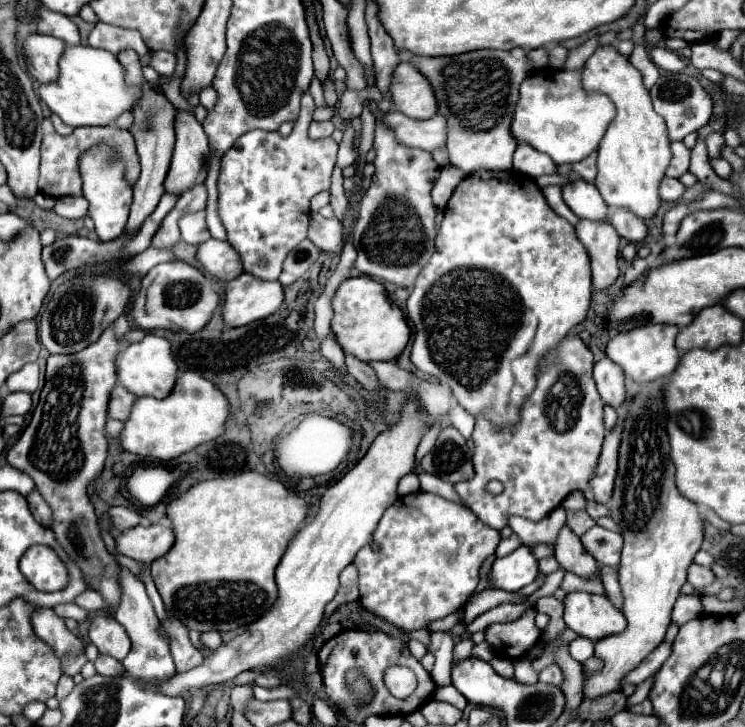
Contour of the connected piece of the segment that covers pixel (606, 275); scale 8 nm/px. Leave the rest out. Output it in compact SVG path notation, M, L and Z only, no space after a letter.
M585 219L575 229L591 259L593 289L609 289L619 277L619 235L611 223L591 223Z

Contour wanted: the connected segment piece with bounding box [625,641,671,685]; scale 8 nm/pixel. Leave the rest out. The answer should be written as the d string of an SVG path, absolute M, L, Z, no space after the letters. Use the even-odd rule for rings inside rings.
M663 641L655 651L651 651L651 653L639 663L637 669L633 669L633 671L625 677L625 683L635 683L635 685L639 685L639 683L645 681L647 677L655 675L655 673L661 669L661 665L667 661L669 655L671 655L671 643Z

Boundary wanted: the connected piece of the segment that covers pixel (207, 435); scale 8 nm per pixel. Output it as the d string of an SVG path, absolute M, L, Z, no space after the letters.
M187 371L177 379L177 385L167 399L139 397L119 439L123 449L129 453L153 457L157 461L173 461L201 443L223 435L229 411L231 405L219 387L203 379L199 373Z

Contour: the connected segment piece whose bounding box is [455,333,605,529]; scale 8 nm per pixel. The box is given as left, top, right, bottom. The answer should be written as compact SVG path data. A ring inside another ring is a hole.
M571 333L559 349L543 359L537 387L523 405L521 421L515 427L495 431L487 419L477 419L471 437L475 441L475 479L455 483L455 491L483 523L503 529L511 515L541 521L569 493L587 493L591 489L591 477L605 439L603 401L591 371L593 353ZM493 479L503 483L503 493L491 495L487 491L487 483Z

